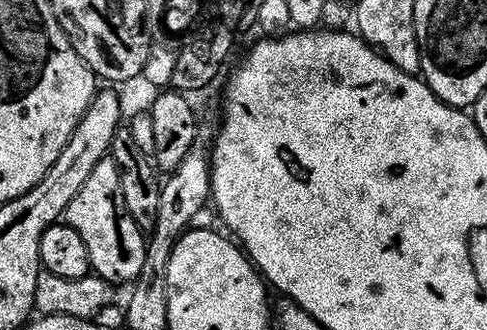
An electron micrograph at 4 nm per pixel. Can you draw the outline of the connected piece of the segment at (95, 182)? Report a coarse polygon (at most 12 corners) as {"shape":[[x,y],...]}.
{"shape":[[107,156],[72,196],[64,222],[105,282],[133,283],[147,239],[124,208]]}

